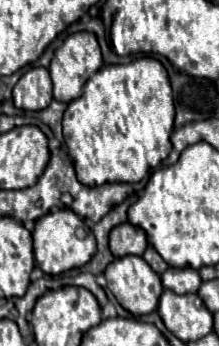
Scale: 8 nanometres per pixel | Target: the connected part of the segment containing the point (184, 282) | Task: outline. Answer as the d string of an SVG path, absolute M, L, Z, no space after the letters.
M169 267L163 275L161 275L163 287L171 289L177 295L185 295L185 293L197 293L199 285L201 285L201 277L195 269L173 269Z

